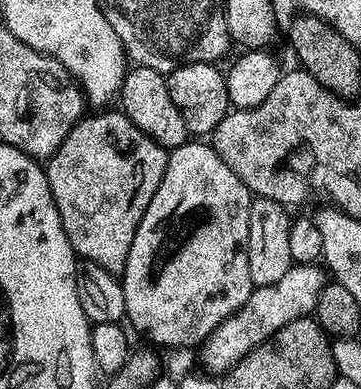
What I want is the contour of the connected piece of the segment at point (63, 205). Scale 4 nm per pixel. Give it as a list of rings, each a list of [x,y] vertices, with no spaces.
[[[93,112],[90,118],[89,115],[82,117],[74,124],[63,144],[59,144],[53,157],[48,159],[47,173],[61,227],[73,253],[78,259],[99,264],[99,268],[121,276],[125,272],[135,232],[143,220],[143,212],[147,212],[147,204],[151,204],[151,196],[155,196],[163,180],[169,155],[165,147],[150,140],[124,112],[105,113],[109,112]]]

